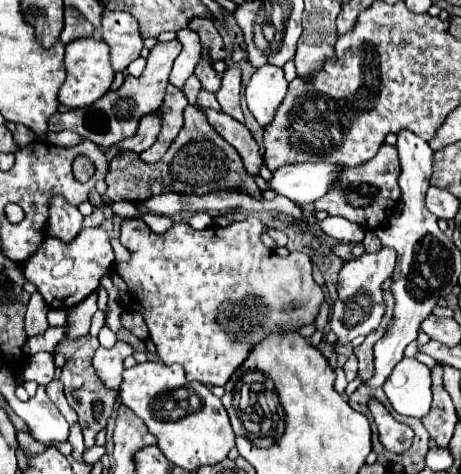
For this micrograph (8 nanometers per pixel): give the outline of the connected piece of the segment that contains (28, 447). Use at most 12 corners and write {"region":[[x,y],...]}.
{"region":[[26,431],[18,433],[18,443],[26,455],[44,453],[40,445]]}

